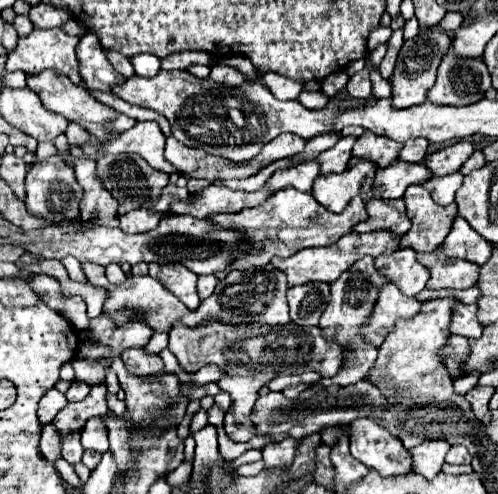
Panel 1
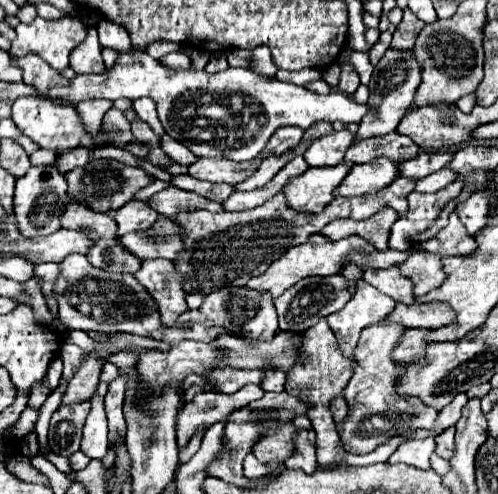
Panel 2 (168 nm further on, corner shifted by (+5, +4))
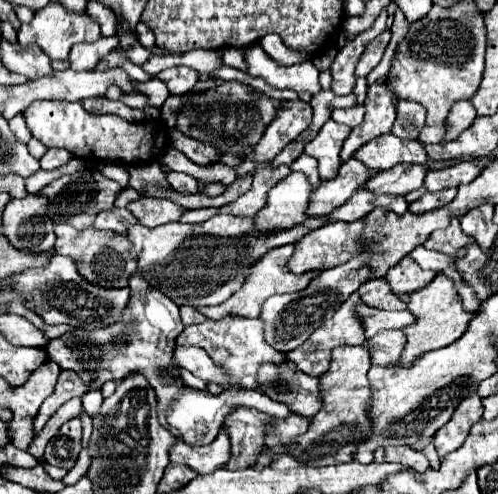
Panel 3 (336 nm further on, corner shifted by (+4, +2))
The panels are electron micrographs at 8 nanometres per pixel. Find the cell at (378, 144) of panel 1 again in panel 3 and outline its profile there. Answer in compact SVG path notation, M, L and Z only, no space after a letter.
M385 134L379 136L355 152L355 158L371 170L389 170L395 164L411 162L411 164L427 164L427 154L417 140L401 140L397 136Z

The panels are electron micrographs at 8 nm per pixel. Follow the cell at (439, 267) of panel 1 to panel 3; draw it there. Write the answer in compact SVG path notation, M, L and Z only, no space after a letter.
M405 256L397 266L389 268L385 276L387 276L387 282L391 284L391 290L397 296L401 296L401 294L411 294L415 290L425 288L431 282L431 278L435 278L435 272L419 268L415 260Z

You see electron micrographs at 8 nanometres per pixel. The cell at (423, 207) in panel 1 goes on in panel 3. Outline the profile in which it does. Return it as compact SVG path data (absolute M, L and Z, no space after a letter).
M445 188L445 190L439 190L439 192L427 192L425 196L421 196L419 200L411 202L409 204L409 212L413 214L423 214L423 212L429 212L429 210L435 210L439 206L445 206L447 202L451 202L457 194L457 188Z

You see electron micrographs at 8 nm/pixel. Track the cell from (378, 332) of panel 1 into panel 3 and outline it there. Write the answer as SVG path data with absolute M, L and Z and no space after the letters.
M353 292L353 294L349 296L349 300L339 308L339 312L335 312L333 318L329 318L327 322L323 322L323 326L321 326L319 330L315 330L315 332L309 336L309 340L307 340L305 344L301 344L301 346L295 348L293 352L285 354L287 360L293 360L293 362L297 364L297 368L299 368L301 372L309 374L309 376L321 376L321 374L325 374L325 372L329 370L329 366L331 366L331 352L333 352L333 348L337 348L337 346L347 346L347 344L355 346L355 344L363 344L363 342L365 342L363 322L361 322L361 318L359 318L359 314L355 312L355 308L357 308L359 304L363 304L363 300L361 300L359 292Z

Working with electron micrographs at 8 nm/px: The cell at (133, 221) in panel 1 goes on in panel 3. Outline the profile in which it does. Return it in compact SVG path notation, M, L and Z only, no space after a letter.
M113 208L109 212L97 214L93 226L99 230L113 230L123 234L123 230L127 230L127 224L135 224L137 218L127 210L127 208Z

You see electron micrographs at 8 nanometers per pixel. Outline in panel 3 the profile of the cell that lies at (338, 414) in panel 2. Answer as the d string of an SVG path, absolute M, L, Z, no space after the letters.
M287 364L263 366L259 370L261 392L277 402L285 402L295 414L313 418L323 408L319 378L311 378L301 370L289 370Z

